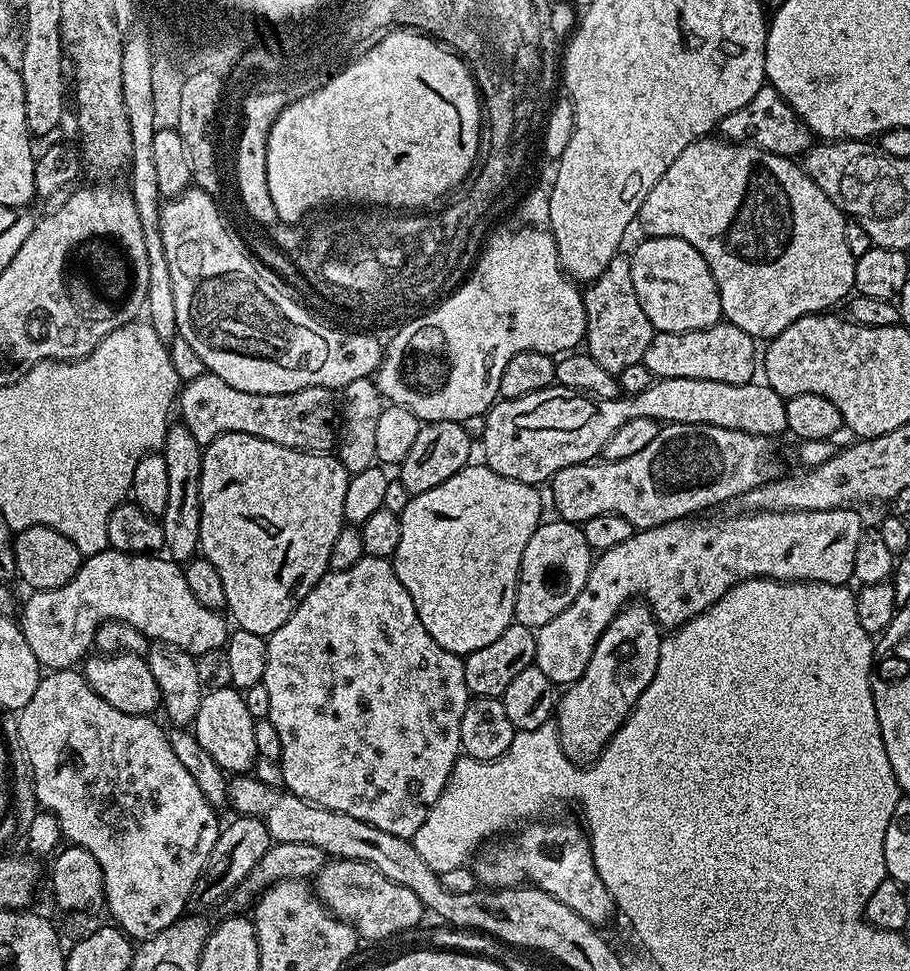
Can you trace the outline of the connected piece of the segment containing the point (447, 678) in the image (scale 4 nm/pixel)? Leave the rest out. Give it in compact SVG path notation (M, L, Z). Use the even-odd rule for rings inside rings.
M364 556L358 562L354 562L354 566L350 566L346 570L338 570L337 572L329 570L325 572L322 579L312 587L310 594L306 594L306 598L302 598L302 602L296 607L294 614L290 614L290 618L286 622L282 622L282 626L278 626L278 630L274 630L272 636L267 637L267 642L266 674L262 681L266 686L266 694L270 697L270 710L266 718L274 726L274 730L278 730L278 738L282 738L282 754L279 762L284 775L284 788L289 792L293 792L298 798L307 800L309 804L317 804L326 810L338 810L338 814L350 814L350 818L359 818L361 822L370 822L370 826L378 826L378 830L387 830L390 834L398 834L398 838L412 840L415 837L415 832L423 824L425 827L429 823L434 802L438 802L442 790L448 784L452 767L455 766L456 761L462 755L460 746L462 714L466 714L470 693L466 686L466 670L464 669L463 659L457 656L455 652L447 652L445 648L438 646L438 642L434 642L434 638L430 638L426 626L422 626L422 618L418 618L418 610L414 610L414 602L410 602L410 594L406 594L406 586L402 586L402 582L398 582L398 574L392 568L391 559L383 560L373 556Z

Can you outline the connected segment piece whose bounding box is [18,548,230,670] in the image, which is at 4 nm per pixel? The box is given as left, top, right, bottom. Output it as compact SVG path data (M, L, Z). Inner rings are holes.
M108 548L93 556L83 557L78 574L74 574L66 586L58 586L54 590L36 590L31 595L19 609L18 623L26 638L26 646L30 646L34 658L38 658L44 670L76 668L93 651L96 631L111 620L126 622L126 626L142 630L149 642L173 644L178 646L178 650L186 650L197 658L203 658L207 652L219 653L228 643L229 621L217 609L202 606L202 602L198 602L190 591L183 567L160 554L119 552L117 548Z

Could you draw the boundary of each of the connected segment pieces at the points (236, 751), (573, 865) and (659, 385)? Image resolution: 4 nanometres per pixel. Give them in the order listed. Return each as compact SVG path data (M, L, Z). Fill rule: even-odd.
M223 686L205 691L202 702L198 706L194 731L198 742L206 749L206 754L218 762L218 766L226 774L244 774L255 765L258 757L254 746L254 726L250 710L246 710L243 695L231 686Z
M556 820L553 824L532 823L525 823L521 827L525 828L517 836L505 835L500 838L505 840L485 843L475 853L470 867L477 881L488 890L527 884L541 888L546 894L558 898L558 902L570 906L574 914L586 918L586 922L603 926L612 912L614 916L614 905L610 890L606 890L602 878L598 878L587 831L572 820Z
M702 378L657 379L646 390L615 400L597 400L585 396L582 392L553 386L546 390L534 390L534 394L526 394L526 398L497 399L482 420L484 423L482 460L490 470L502 474L502 478L514 478L523 484L540 486L543 480L544 483L551 481L554 473L566 466L595 461L603 453L606 442L614 438L614 433L622 430L622 426L626 426L626 422L634 418L650 418L664 424L709 424L722 426L726 430L742 430L746 434L776 438L779 432L782 434L788 432L784 402L785 397L777 394L766 382L731 384L710 382Z

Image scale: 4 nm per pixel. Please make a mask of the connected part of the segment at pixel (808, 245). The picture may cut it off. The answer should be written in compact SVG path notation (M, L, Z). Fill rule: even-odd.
M701 138L695 140L690 146L686 146L686 150L682 150L682 154L678 154L678 158L674 158L670 170L666 170L666 174L662 174L662 178L654 186L654 190L650 190L650 194L646 194L638 217L638 224L644 227L643 235L645 237L673 236L682 238L682 242L690 242L690 246L694 246L694 250L698 250L698 254L702 254L702 258L706 258L706 266L710 266L710 274L714 274L723 319L729 324L738 326L738 330L746 330L746 334L750 334L752 339L757 342L774 339L778 334L782 334L782 330L786 330L786 326L798 322L798 318L827 313L829 310L835 309L832 307L839 300L847 301L853 295L856 287L854 282L856 256L850 254L850 250L846 247L846 226L844 225L846 216L843 212L840 212L838 206L830 202L830 198L814 184L795 159L775 156L772 152L757 148L751 142L734 144L723 138L712 139Z

